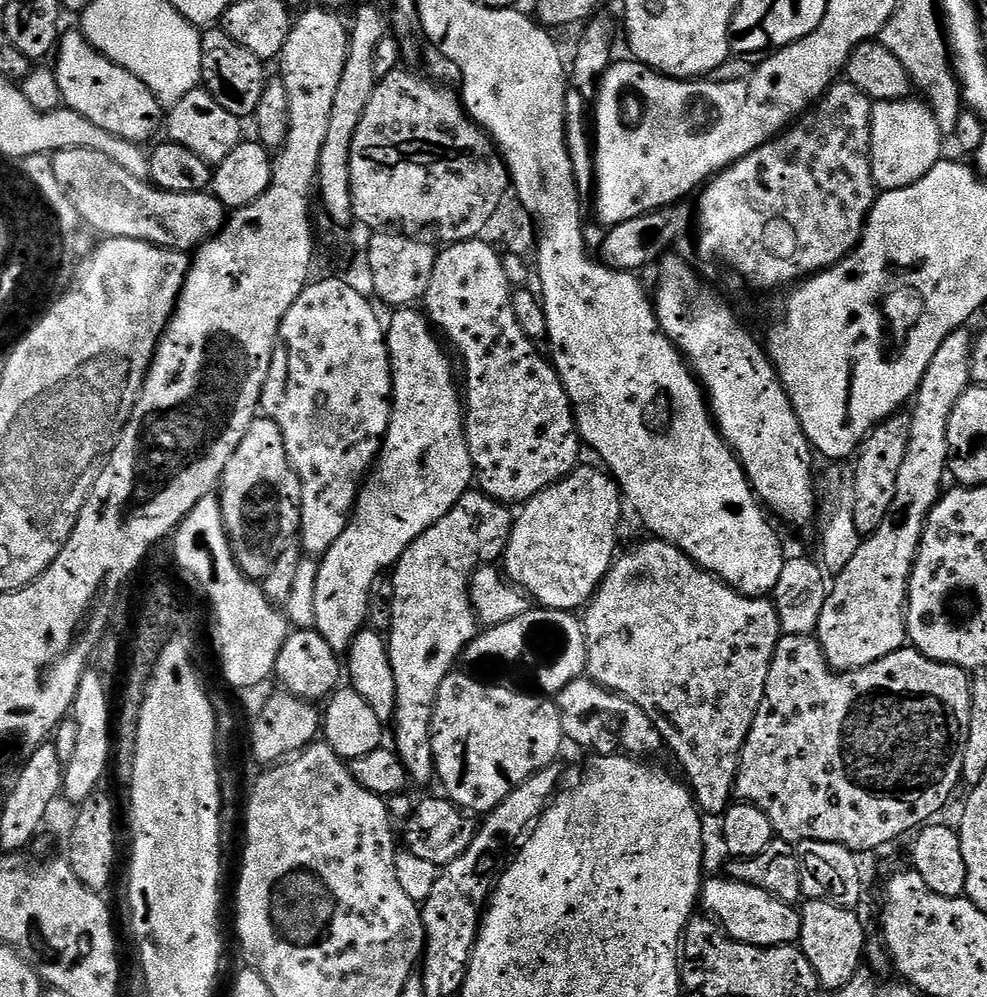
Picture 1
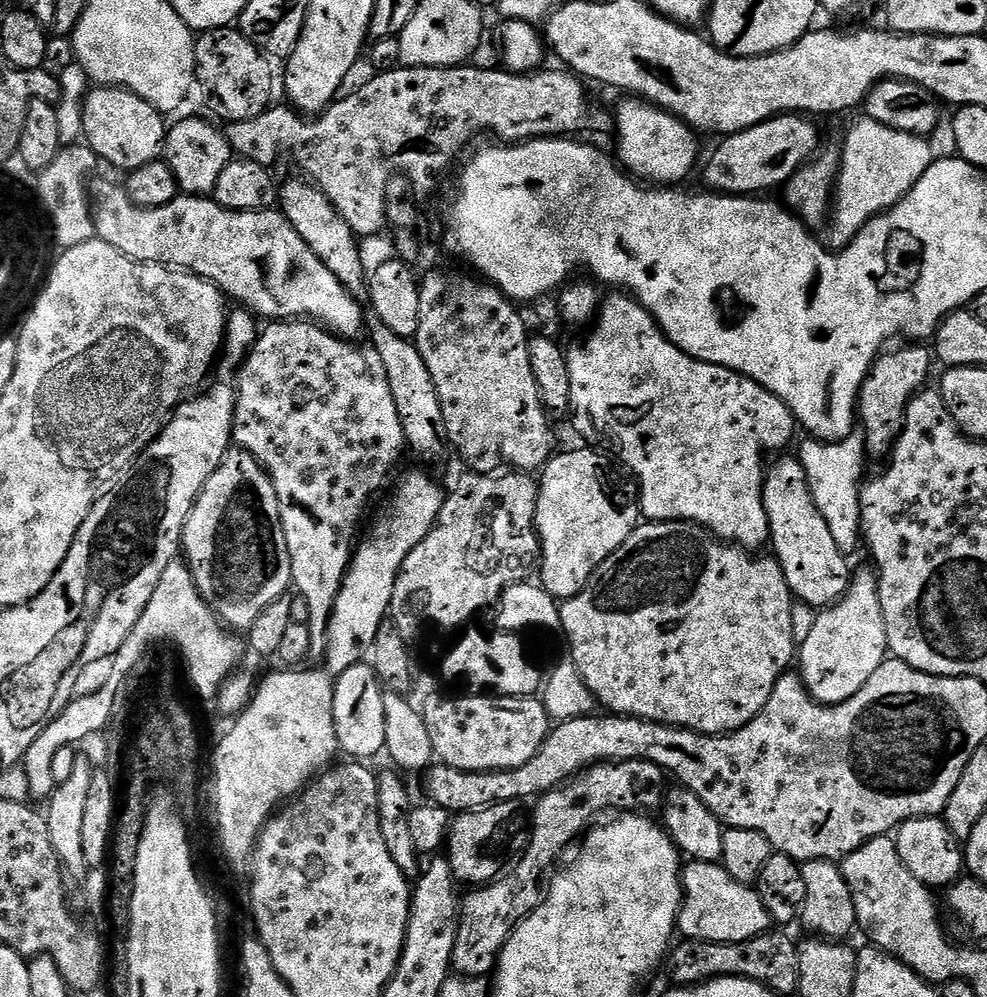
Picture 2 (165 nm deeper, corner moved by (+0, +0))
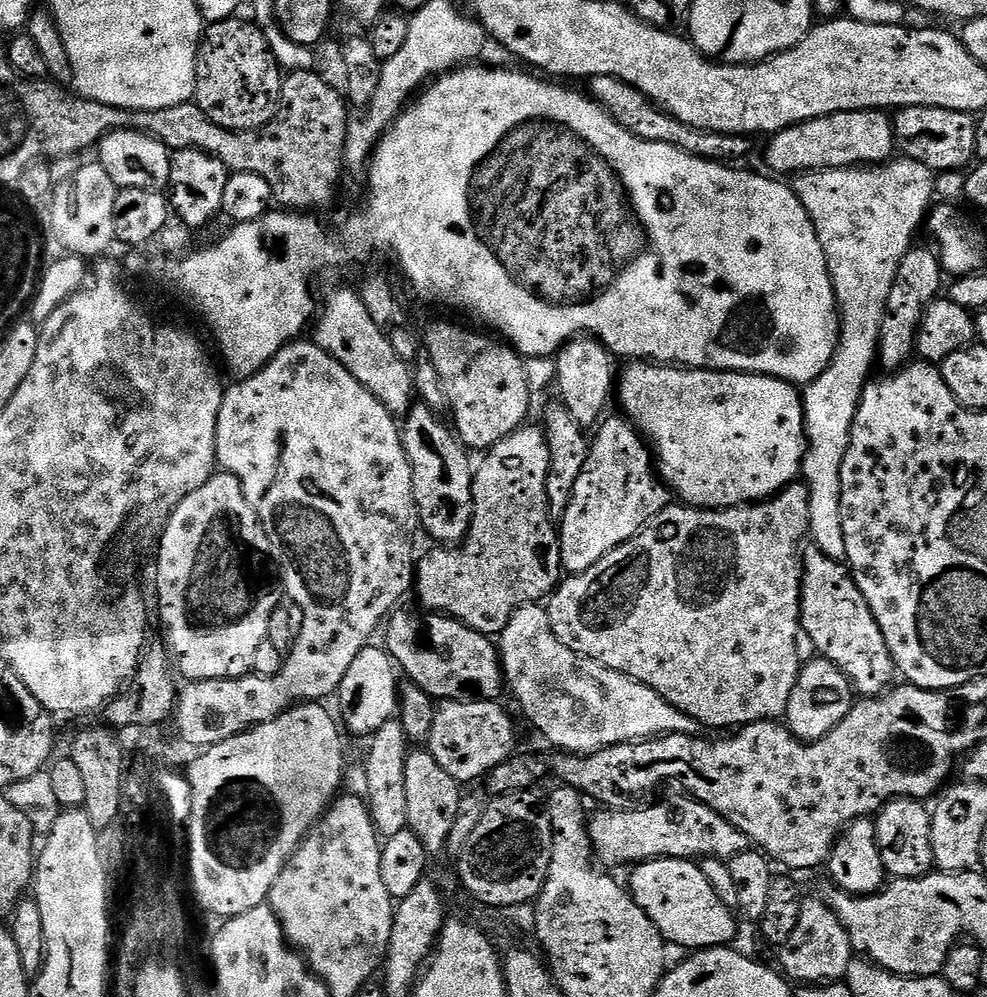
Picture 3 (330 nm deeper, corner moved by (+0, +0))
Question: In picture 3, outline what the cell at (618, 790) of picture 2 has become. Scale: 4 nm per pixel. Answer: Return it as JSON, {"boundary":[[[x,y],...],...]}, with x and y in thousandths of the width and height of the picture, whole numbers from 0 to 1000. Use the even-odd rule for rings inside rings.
{"boundary":[[[696,796],[688,797],[681,798],[678,802],[669,802],[658,810],[601,813],[596,823],[596,838],[600,841],[603,862],[612,869],[639,868],[641,865],[655,863],[705,865],[710,861],[737,865],[743,859],[759,854],[760,844],[756,837],[752,837],[752,832],[740,828],[740,824],[736,824],[732,816],[719,812],[719,808]]]}

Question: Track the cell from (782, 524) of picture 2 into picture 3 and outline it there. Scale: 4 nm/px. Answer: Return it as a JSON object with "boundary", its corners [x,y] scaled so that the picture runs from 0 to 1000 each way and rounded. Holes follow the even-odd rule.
{"boundary":[[[819,548],[813,554],[813,581],[811,584],[811,628],[821,636],[828,655],[834,661],[845,664],[853,676],[863,686],[864,691],[872,699],[891,698],[900,693],[905,685],[904,678],[909,677],[908,666],[904,662],[902,652],[898,648],[898,640],[894,640],[894,632],[869,588],[863,582],[863,575],[852,563],[837,560],[826,548]]]}

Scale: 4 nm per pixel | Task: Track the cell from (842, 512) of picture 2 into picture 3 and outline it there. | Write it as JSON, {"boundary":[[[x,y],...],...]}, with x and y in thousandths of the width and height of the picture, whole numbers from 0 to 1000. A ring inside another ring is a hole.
{"boundary":[[[905,158],[887,166],[865,169],[836,169],[834,173],[813,173],[801,182],[806,197],[817,209],[819,222],[833,243],[833,255],[837,259],[843,290],[847,296],[847,311],[851,315],[851,345],[847,349],[841,367],[814,390],[815,436],[817,448],[813,466],[813,484],[819,490],[819,534],[822,545],[837,560],[857,563],[857,542],[853,540],[853,459],[857,459],[857,447],[865,423],[865,415],[871,406],[871,397],[884,376],[883,365],[889,364],[890,335],[894,327],[894,315],[898,311],[898,299],[902,299],[902,287],[906,287],[906,275],[914,259],[926,247],[928,228],[933,228],[945,208],[948,178],[934,162],[919,158]]]}

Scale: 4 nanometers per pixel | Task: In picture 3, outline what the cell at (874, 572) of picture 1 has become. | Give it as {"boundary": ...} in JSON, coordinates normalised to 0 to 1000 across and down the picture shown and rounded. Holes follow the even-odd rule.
{"boundary":[[[828,660],[818,663],[812,669],[793,721],[796,723],[798,731],[810,742],[828,742],[841,736],[841,732],[845,732],[845,728],[849,728],[849,724],[853,724],[853,720],[857,720],[864,705],[865,691],[857,680],[857,676],[853,676],[853,672],[849,672],[849,668],[845,668],[845,664]]]}

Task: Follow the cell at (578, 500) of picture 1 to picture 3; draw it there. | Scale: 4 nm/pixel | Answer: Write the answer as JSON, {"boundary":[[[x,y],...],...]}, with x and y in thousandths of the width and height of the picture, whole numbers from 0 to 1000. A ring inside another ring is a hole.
{"boundary":[[[613,420],[603,430],[604,442],[599,442],[586,483],[582,483],[573,512],[566,519],[567,568],[572,575],[598,572],[602,564],[645,538],[659,520],[679,508],[679,490],[663,472],[653,442],[635,420],[627,420]]]}

